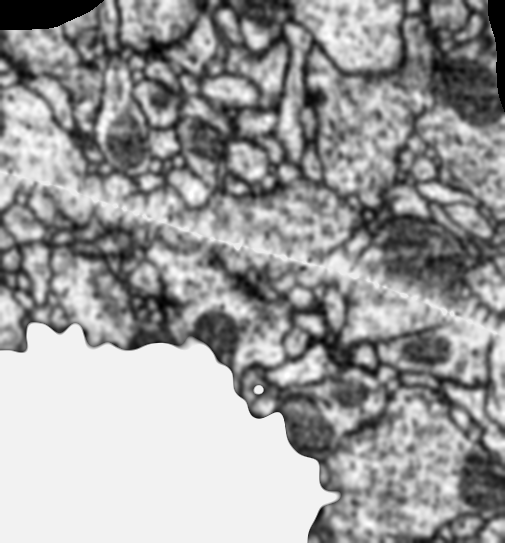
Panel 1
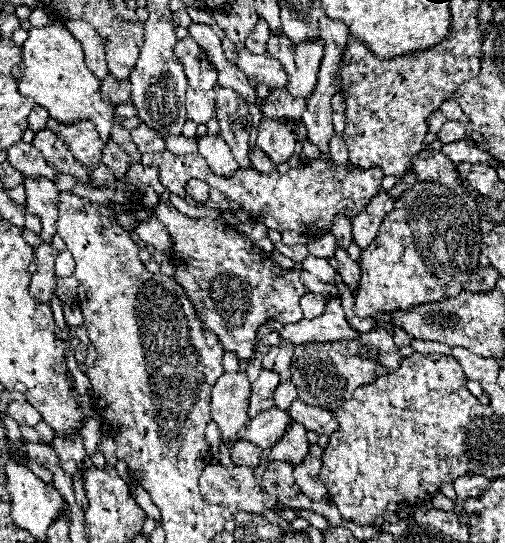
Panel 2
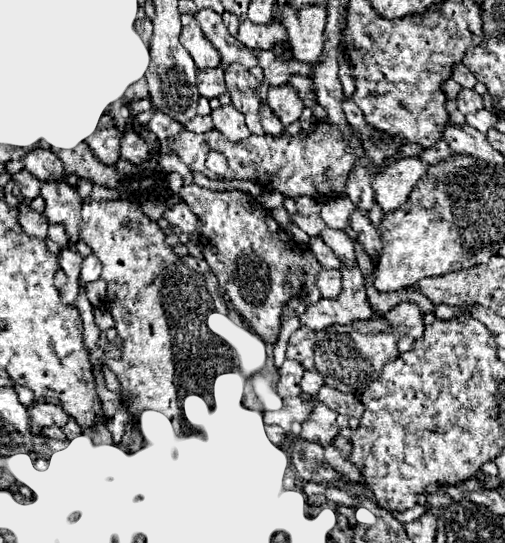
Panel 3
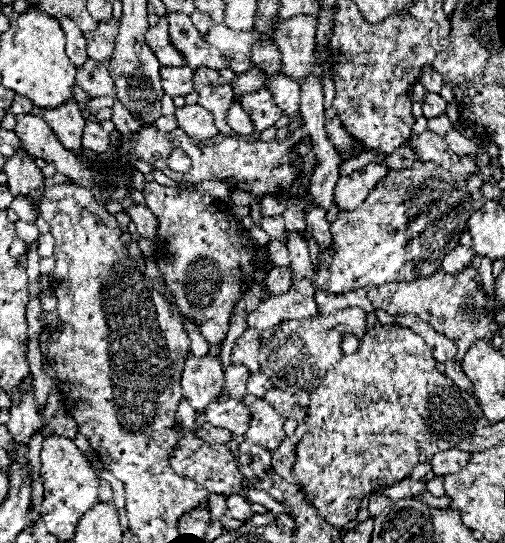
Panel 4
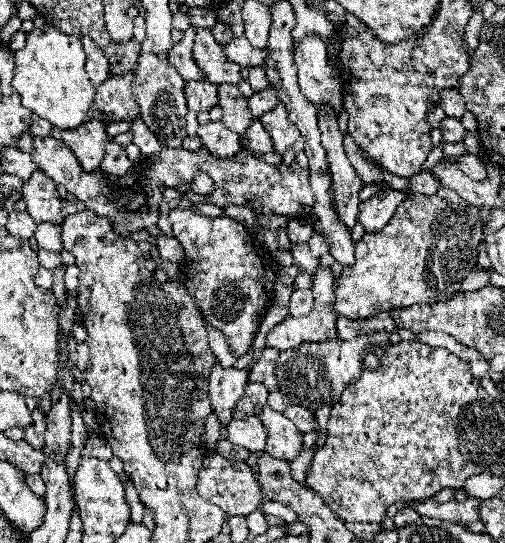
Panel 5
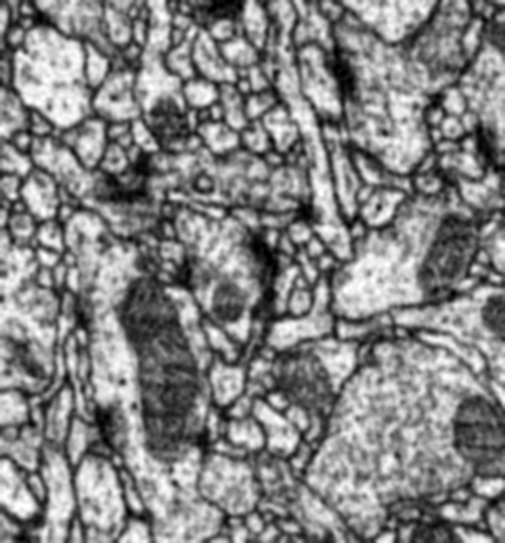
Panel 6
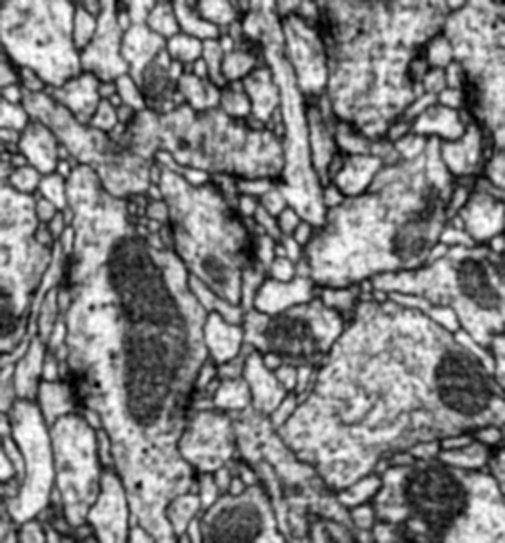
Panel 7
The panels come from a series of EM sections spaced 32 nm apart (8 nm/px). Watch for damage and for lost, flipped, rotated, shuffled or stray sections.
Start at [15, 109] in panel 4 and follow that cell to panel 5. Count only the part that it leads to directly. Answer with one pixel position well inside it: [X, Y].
[40, 128]

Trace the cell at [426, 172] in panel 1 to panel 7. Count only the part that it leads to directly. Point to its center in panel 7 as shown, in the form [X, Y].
[435, 81]

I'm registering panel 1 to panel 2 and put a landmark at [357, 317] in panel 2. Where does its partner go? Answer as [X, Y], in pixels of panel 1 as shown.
[339, 353]

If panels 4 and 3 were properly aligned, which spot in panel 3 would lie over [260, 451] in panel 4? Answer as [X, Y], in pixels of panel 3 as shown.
[311, 444]

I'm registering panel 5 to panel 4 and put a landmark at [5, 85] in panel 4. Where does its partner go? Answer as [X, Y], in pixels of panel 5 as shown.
[25, 106]

